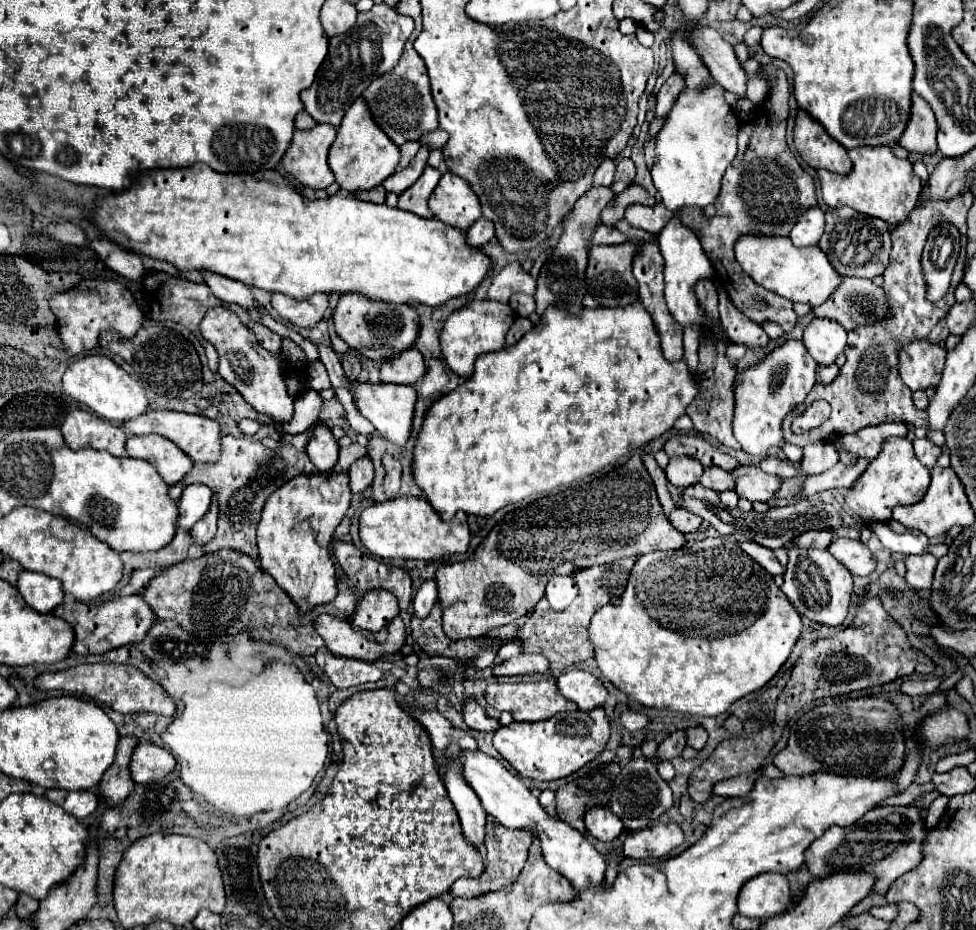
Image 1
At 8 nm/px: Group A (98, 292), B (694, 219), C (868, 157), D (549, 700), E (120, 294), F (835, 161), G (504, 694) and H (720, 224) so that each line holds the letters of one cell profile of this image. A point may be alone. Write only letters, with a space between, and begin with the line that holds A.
A E
B H
C
D G
F

